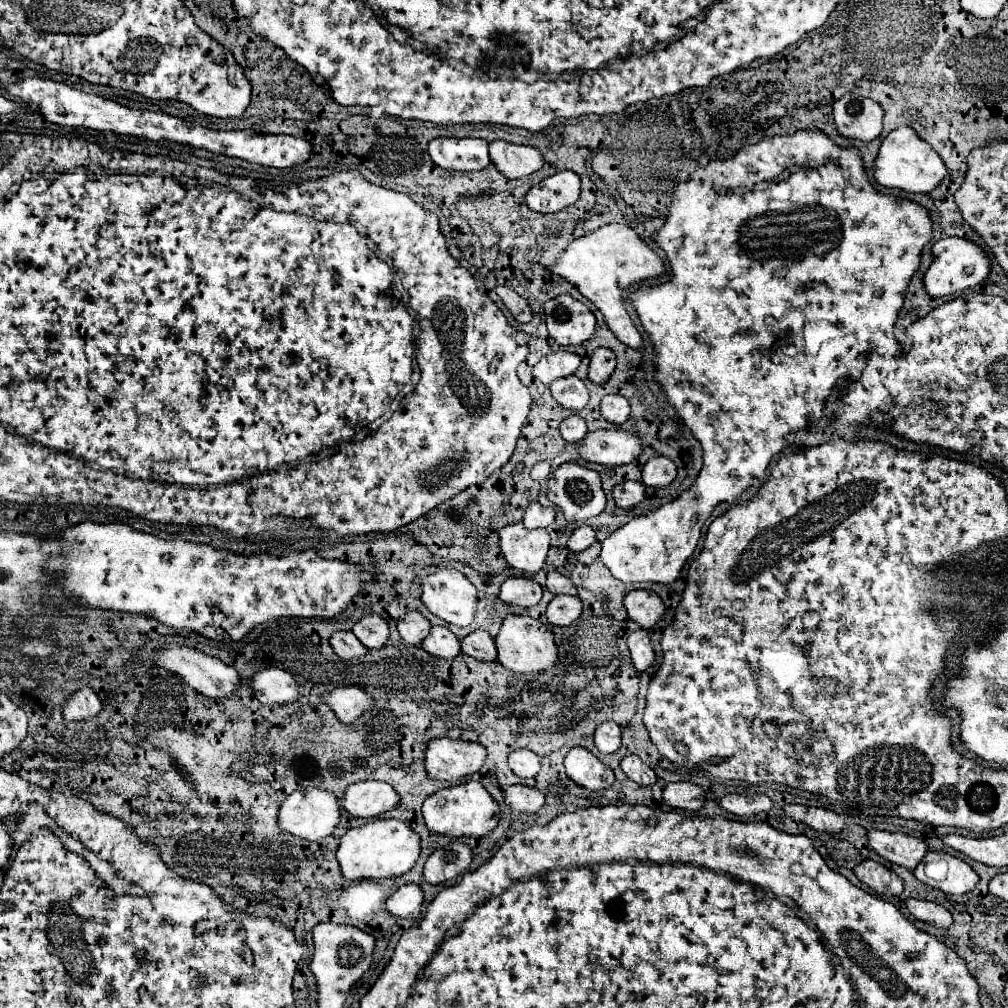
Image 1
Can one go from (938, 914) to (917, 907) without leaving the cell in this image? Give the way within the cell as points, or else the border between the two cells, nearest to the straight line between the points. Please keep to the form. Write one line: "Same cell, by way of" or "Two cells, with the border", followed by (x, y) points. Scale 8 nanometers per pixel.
Same cell, by way of (928, 913)

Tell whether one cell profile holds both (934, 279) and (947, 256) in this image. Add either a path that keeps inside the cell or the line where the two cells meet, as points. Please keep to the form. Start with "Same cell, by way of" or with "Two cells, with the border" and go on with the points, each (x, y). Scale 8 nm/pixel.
Same cell, by way of (934, 268)

